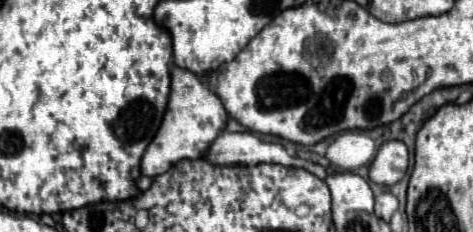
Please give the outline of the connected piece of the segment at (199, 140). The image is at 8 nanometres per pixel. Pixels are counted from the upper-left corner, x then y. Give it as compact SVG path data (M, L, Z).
M174 66L170 70L170 96L168 106L162 118L162 124L150 142L150 148L146 148L146 156L142 156L140 172L146 176L158 176L166 172L170 166L174 166L178 160L194 160L200 158L210 142L224 130L226 126L226 110L220 102L220 98L204 84L194 72Z

